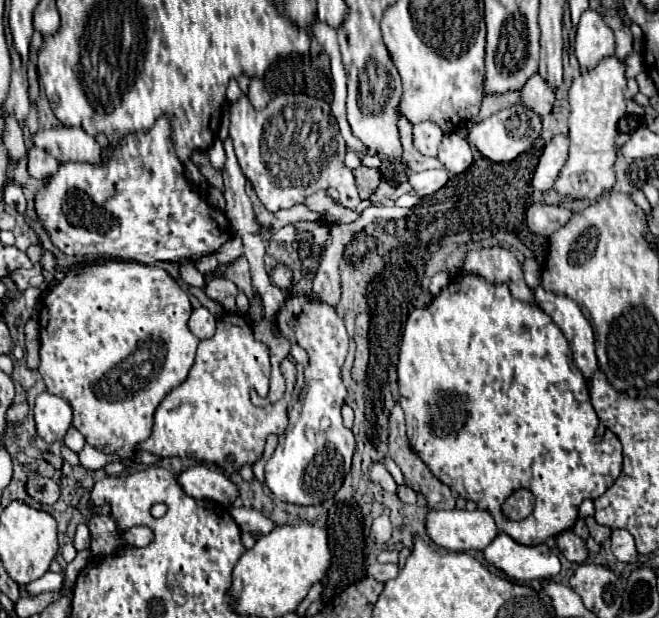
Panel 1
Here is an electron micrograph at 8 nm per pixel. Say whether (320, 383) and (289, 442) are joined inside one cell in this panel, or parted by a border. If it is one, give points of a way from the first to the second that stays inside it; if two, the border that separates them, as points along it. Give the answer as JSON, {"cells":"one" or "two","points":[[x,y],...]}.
{"cells":"one","points":[[305,414]]}

